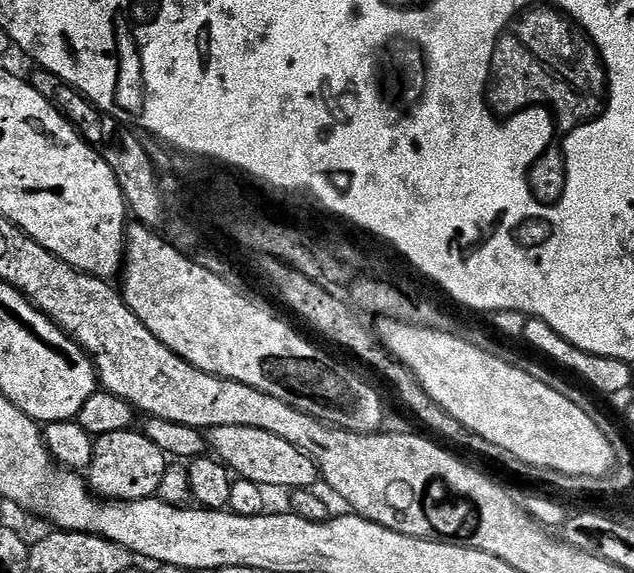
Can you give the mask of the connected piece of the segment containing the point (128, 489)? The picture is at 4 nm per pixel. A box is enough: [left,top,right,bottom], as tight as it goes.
[89,429,169,499]

